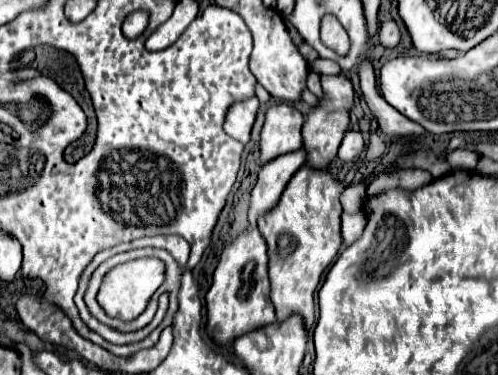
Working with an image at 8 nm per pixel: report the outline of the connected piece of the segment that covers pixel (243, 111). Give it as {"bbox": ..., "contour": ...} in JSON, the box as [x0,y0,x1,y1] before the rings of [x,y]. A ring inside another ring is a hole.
{"bbox":[224,98,260,144],"contour":[[[258,98],[234,104],[226,114],[226,122],[224,122],[226,134],[242,144],[248,144],[252,124],[254,124],[256,114],[258,114],[258,106],[260,106]]]}

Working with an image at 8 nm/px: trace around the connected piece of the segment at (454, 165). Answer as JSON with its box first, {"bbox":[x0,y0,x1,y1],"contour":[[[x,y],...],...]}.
{"bbox":[446,148,478,170],"contour":[[[458,148],[452,154],[446,156],[446,162],[450,164],[452,170],[474,170],[478,162],[478,154],[470,148]]]}

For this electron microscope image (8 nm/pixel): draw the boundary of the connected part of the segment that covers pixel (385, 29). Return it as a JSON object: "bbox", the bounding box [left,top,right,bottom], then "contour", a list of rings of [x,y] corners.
{"bbox":[378,20,400,48],"contour":[[[394,20],[382,22],[380,24],[380,32],[378,32],[378,40],[384,48],[394,48],[400,42],[400,28],[396,26]]]}

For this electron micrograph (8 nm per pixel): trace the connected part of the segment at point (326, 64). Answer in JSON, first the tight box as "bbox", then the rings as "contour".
{"bbox":[312,60,342,74],"contour":[[[316,60],[312,64],[312,70],[318,74],[342,74],[342,68],[332,60]]]}

